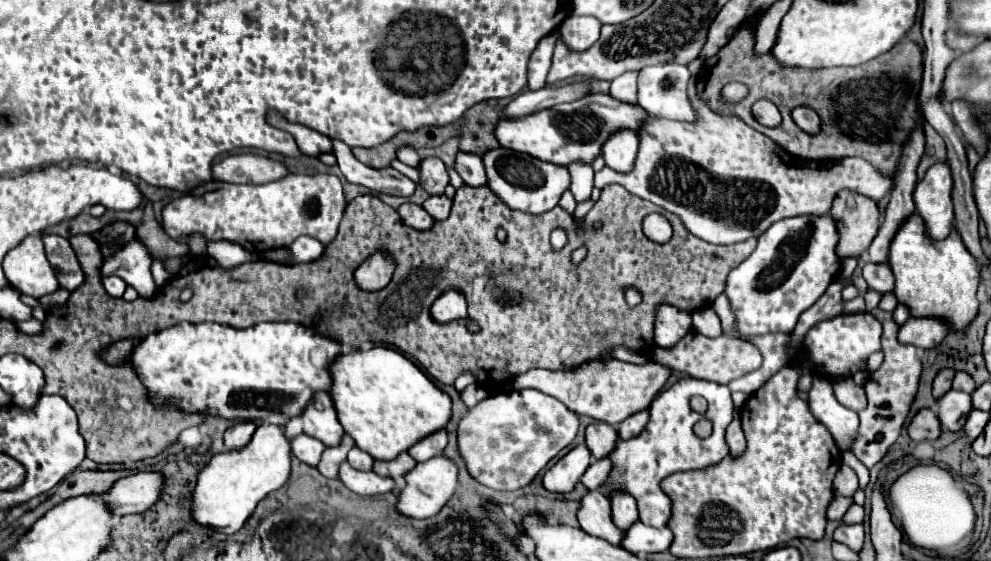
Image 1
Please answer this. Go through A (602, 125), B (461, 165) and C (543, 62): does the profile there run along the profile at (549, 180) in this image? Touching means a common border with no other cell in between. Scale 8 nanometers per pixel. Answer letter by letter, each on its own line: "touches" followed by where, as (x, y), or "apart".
A: touches (532, 156)
B: touches (484, 170)
C: apart

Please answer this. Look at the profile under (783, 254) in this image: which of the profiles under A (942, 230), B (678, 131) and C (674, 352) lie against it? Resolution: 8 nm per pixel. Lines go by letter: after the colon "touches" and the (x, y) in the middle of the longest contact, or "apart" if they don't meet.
A: apart
B: touches (791, 217)
C: touches (740, 337)

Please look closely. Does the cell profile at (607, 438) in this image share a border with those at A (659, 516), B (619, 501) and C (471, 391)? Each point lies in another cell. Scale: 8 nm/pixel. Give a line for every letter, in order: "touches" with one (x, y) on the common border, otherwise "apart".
A: touches (613, 449)
B: apart
C: apart

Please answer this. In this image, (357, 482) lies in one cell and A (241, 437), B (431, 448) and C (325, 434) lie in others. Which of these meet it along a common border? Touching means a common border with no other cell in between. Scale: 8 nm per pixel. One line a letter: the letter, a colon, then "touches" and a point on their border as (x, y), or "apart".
A: apart
B: apart
C: apart

